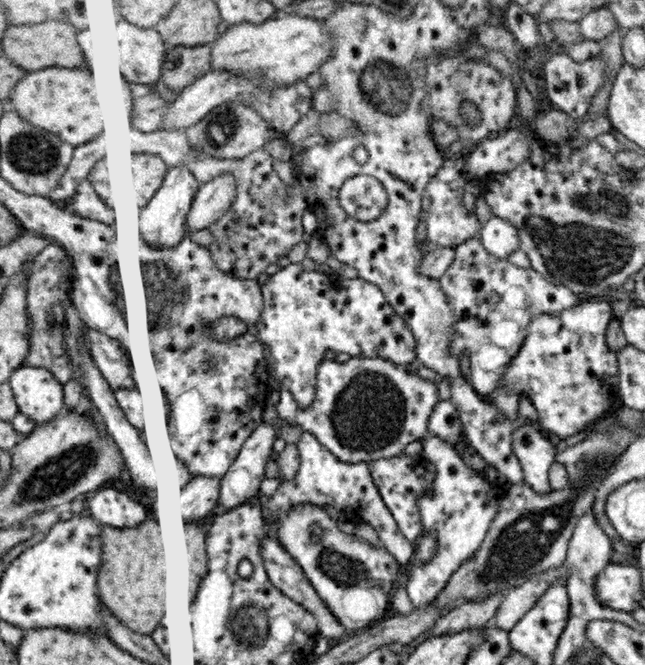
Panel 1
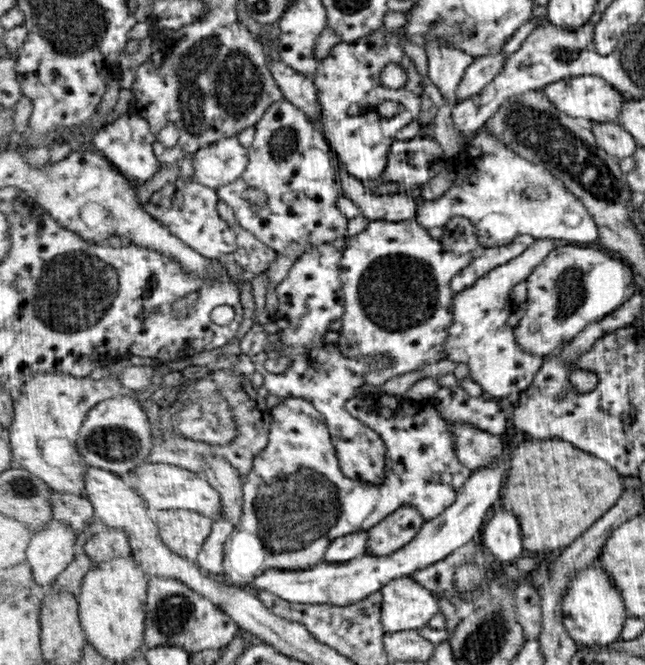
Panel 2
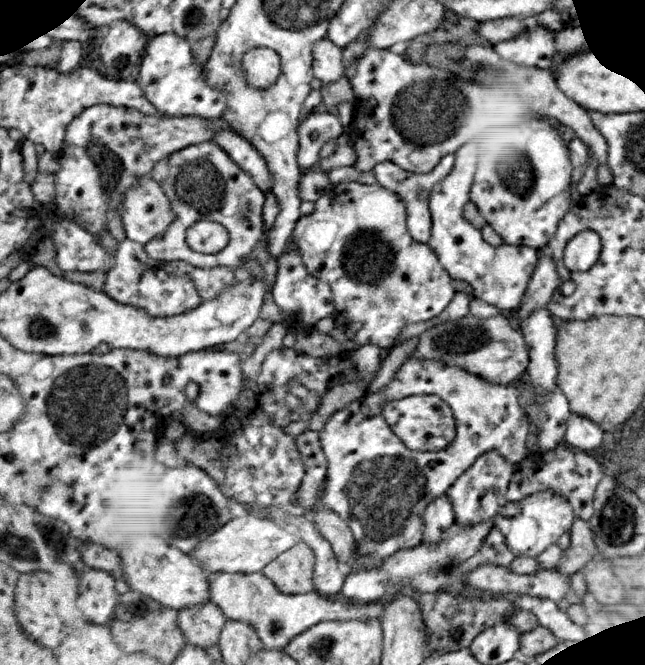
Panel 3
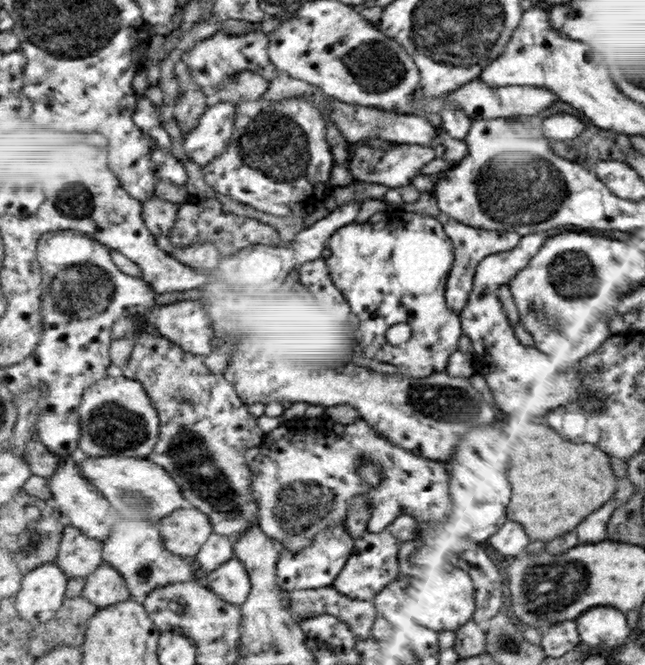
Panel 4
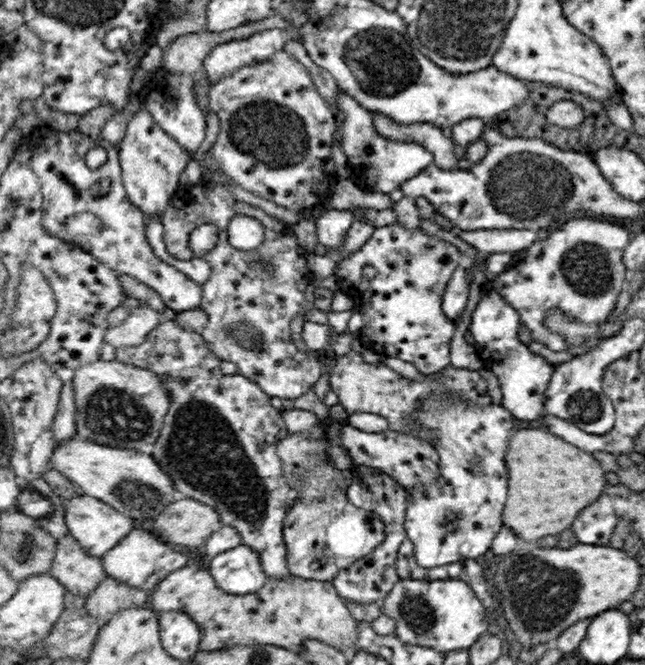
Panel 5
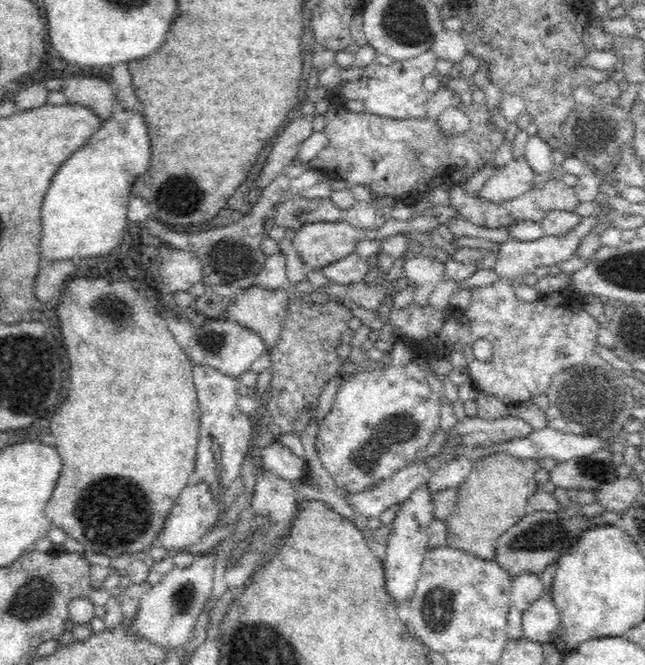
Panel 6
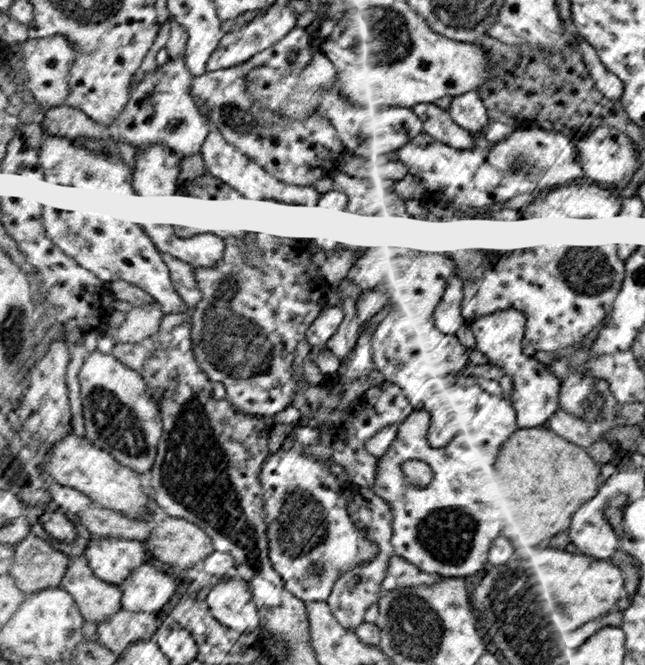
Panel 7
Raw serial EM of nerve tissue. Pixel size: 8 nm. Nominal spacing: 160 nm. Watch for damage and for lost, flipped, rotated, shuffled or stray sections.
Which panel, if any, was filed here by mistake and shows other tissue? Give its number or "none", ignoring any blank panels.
6

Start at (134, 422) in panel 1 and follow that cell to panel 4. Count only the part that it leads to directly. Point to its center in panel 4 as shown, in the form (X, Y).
(375, 563)

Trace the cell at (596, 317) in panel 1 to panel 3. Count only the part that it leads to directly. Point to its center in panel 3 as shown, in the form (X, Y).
(287, 4)

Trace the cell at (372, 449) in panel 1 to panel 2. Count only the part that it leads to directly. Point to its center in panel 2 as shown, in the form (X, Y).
(399, 308)

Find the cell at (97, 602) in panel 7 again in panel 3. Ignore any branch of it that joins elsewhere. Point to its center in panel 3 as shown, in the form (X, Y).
(202, 625)

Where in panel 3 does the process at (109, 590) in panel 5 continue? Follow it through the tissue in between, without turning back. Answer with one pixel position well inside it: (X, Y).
(240, 640)

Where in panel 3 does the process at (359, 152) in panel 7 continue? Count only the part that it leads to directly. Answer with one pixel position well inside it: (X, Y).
(317, 129)

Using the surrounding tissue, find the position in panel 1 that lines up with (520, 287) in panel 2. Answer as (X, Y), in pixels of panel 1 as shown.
(366, 527)

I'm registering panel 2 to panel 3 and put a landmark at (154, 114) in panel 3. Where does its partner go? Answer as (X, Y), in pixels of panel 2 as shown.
(273, 64)

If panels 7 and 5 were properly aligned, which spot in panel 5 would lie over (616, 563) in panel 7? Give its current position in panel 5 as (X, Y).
(620, 554)

